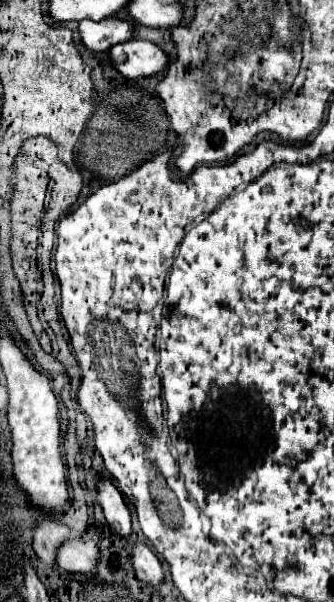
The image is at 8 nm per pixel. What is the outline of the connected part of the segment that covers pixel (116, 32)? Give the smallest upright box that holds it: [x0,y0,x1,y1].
[79,18,133,52]

